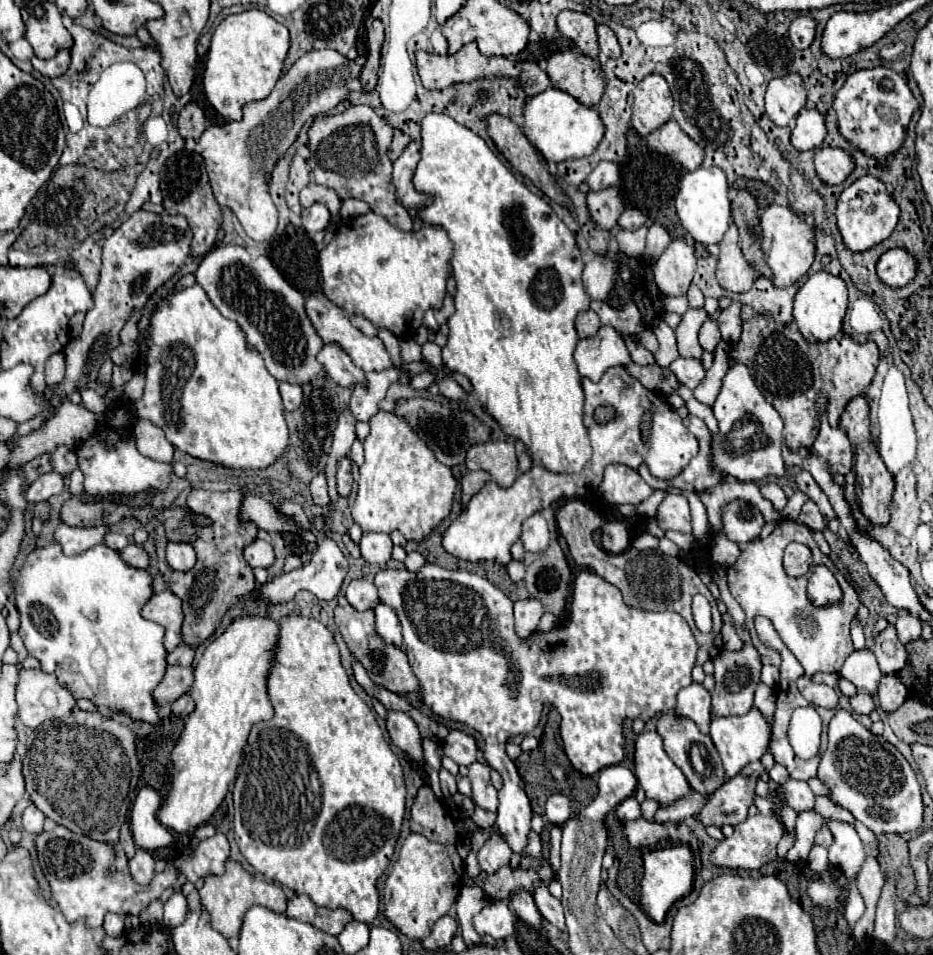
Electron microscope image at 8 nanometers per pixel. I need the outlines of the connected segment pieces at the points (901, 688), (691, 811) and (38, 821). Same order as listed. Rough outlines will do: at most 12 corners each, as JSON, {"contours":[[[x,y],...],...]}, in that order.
{"contours":[[[884,675],[878,687],[880,707],[894,713],[908,697],[898,675]],[[692,791],[656,811],[660,823],[700,813],[706,793]],[[30,803],[22,825],[30,833],[42,833],[46,815]]]}

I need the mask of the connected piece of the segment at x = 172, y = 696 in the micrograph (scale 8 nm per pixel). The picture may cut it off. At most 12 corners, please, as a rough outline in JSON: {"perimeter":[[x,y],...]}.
{"perimeter":[[170,665],[154,689],[160,705],[176,701],[194,683],[194,669]]}

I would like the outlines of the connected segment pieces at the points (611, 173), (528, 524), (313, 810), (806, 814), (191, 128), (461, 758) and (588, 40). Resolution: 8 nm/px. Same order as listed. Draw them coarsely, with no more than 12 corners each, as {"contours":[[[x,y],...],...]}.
{"contours":[[[598,163],[590,189],[600,191],[620,181],[618,163]],[[540,513],[522,525],[526,551],[548,547],[548,525]],[[280,619],[246,861],[378,915],[404,773],[334,635]],[[814,809],[798,813],[798,839],[786,861],[806,861],[826,821]],[[194,101],[180,111],[178,131],[198,139],[206,125],[204,111]],[[460,729],[442,743],[444,755],[470,765],[478,755],[474,737]],[[560,11],[558,31],[596,57],[596,23],[584,11]]]}

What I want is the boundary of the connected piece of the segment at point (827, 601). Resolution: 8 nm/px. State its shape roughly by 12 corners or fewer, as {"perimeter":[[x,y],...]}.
{"perimeter":[[818,565],[808,579],[808,601],[816,607],[840,605],[834,573]]}

